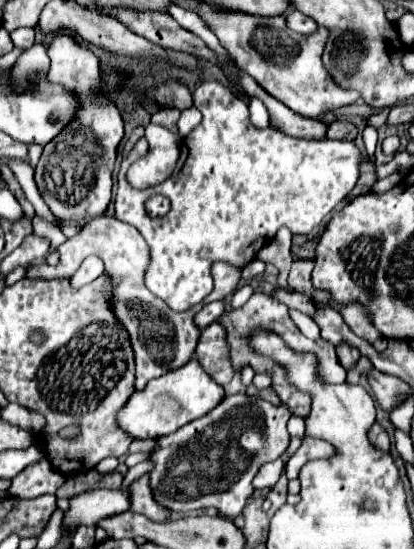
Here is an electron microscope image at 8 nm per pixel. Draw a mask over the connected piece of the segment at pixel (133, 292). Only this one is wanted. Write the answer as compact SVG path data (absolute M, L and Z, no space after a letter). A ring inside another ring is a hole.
M109 214L97 216L89 220L73 238L63 242L57 250L57 266L33 264L27 268L27 278L71 278L87 256L95 254L103 260L105 274L109 274L109 278L117 282L117 302L113 302L113 314L117 314L117 320L125 326L135 352L137 390L143 390L151 378L165 374L169 368L181 368L193 358L193 350L199 340L199 328L193 324L195 308L187 312L175 312L145 288L143 272L149 262L149 248L143 242L141 234L137 234L135 226L129 226L127 222L121 222Z

